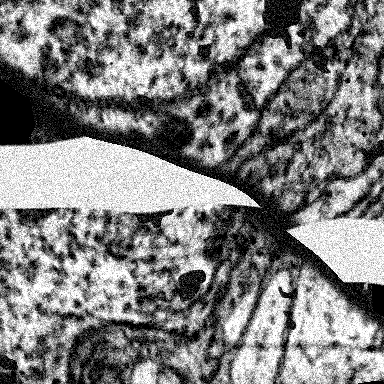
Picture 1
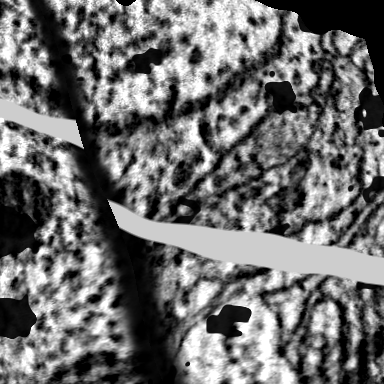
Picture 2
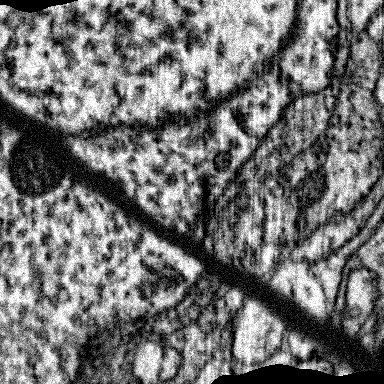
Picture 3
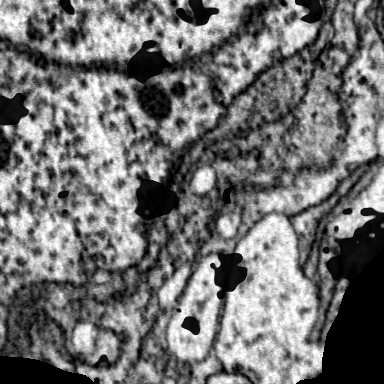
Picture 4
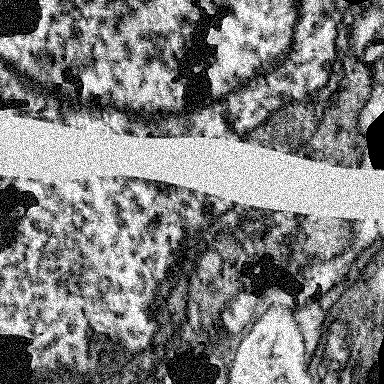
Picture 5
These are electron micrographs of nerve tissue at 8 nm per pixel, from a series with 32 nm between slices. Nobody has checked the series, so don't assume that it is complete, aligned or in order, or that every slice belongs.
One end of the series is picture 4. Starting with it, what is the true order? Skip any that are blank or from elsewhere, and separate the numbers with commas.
4, 1, 5, 2, 3

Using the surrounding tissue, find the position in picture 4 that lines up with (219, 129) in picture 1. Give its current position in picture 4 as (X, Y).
(191, 113)

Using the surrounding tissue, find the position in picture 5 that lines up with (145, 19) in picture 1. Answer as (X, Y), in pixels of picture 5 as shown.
(134, 17)

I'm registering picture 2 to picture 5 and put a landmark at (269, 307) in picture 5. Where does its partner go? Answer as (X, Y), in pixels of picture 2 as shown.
(237, 290)

